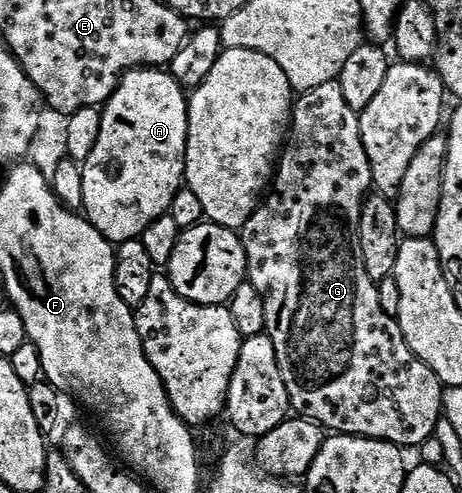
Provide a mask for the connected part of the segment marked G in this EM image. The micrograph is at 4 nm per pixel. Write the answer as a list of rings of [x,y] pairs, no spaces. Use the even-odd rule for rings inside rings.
[[[338,81],[321,84],[321,88],[313,88],[309,92],[298,95],[294,99],[289,123],[289,133],[277,162],[273,185],[269,193],[260,201],[253,216],[244,224],[241,237],[245,256],[247,257],[247,277],[261,292],[265,300],[265,333],[273,340],[273,348],[277,352],[277,364],[281,368],[281,380],[285,380],[285,388],[289,392],[291,409],[296,415],[309,418],[313,422],[335,434],[354,434],[356,438],[382,438],[400,448],[418,448],[425,440],[436,437],[435,430],[444,417],[443,391],[445,389],[434,372],[421,361],[409,348],[405,336],[401,332],[398,321],[381,308],[379,287],[365,272],[365,264],[359,258],[359,225],[361,224],[361,208],[368,194],[372,193],[371,165],[369,156],[365,156],[365,144],[361,140],[359,114],[349,108],[345,100],[345,92],[341,92]]]

